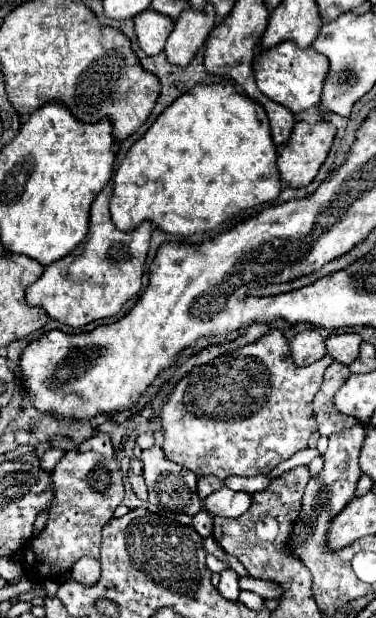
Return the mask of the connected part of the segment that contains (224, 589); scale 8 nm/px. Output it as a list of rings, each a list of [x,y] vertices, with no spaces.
[[[224,571],[220,575],[220,585],[218,585],[218,591],[224,599],[230,599],[230,601],[238,601],[238,595],[240,595],[240,587],[238,587],[238,575],[234,571]]]

